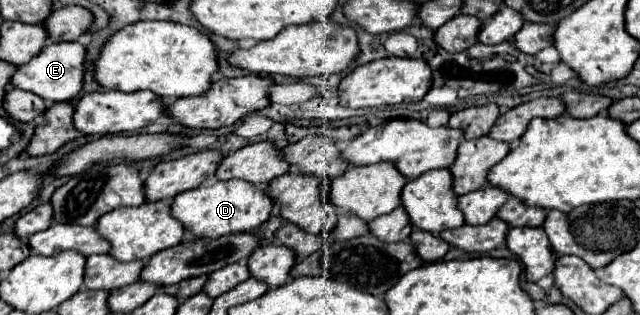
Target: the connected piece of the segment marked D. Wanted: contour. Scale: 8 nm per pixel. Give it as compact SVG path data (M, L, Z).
M228 180L228 182L214 182L202 184L194 190L180 192L170 206L172 218L184 224L188 232L188 240L198 238L220 238L238 232L252 232L262 222L268 220L274 202L270 202L268 194L244 180Z

